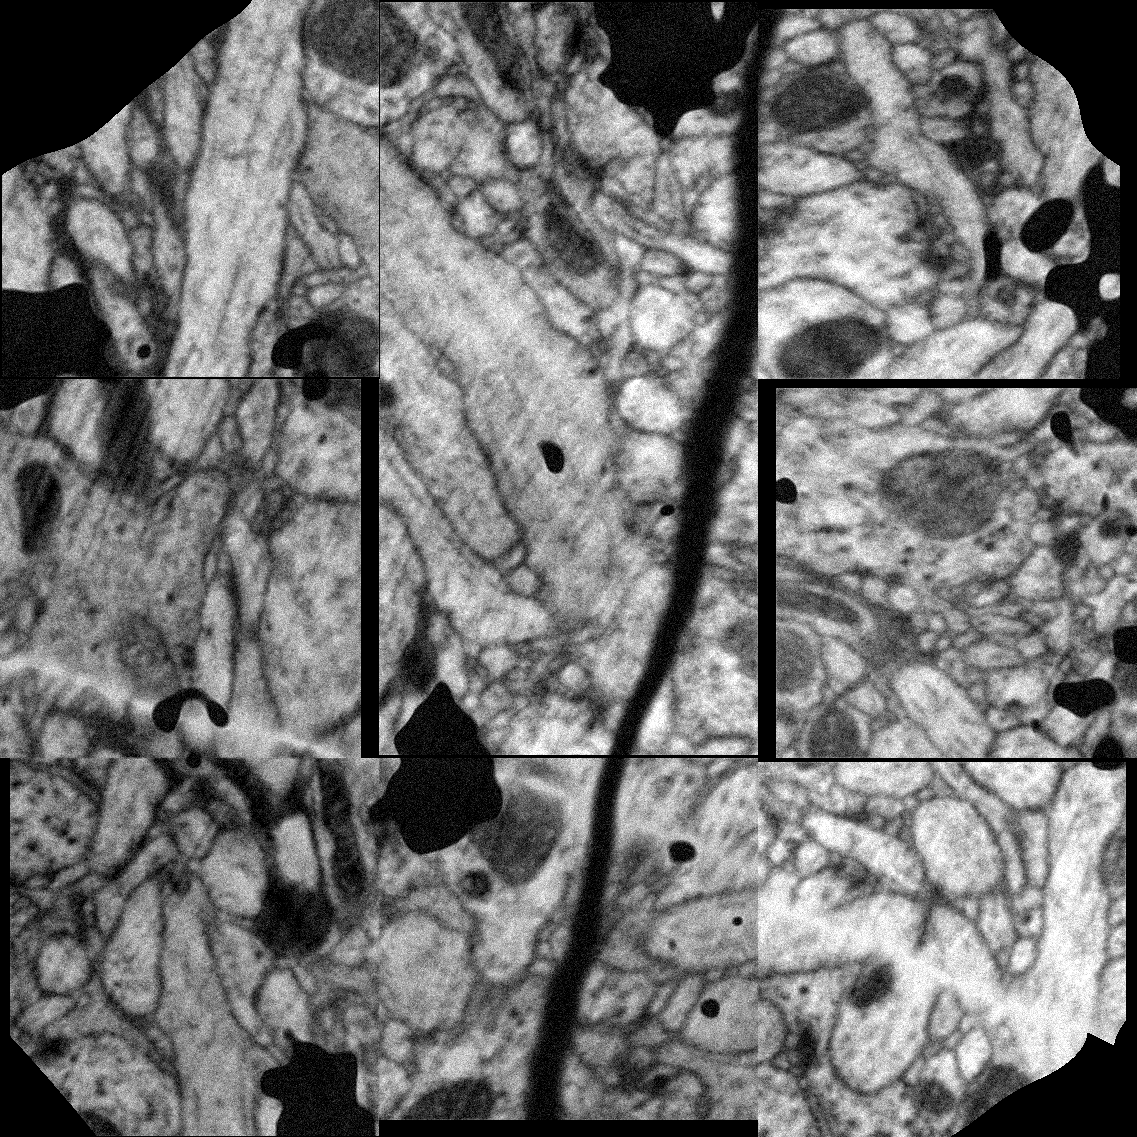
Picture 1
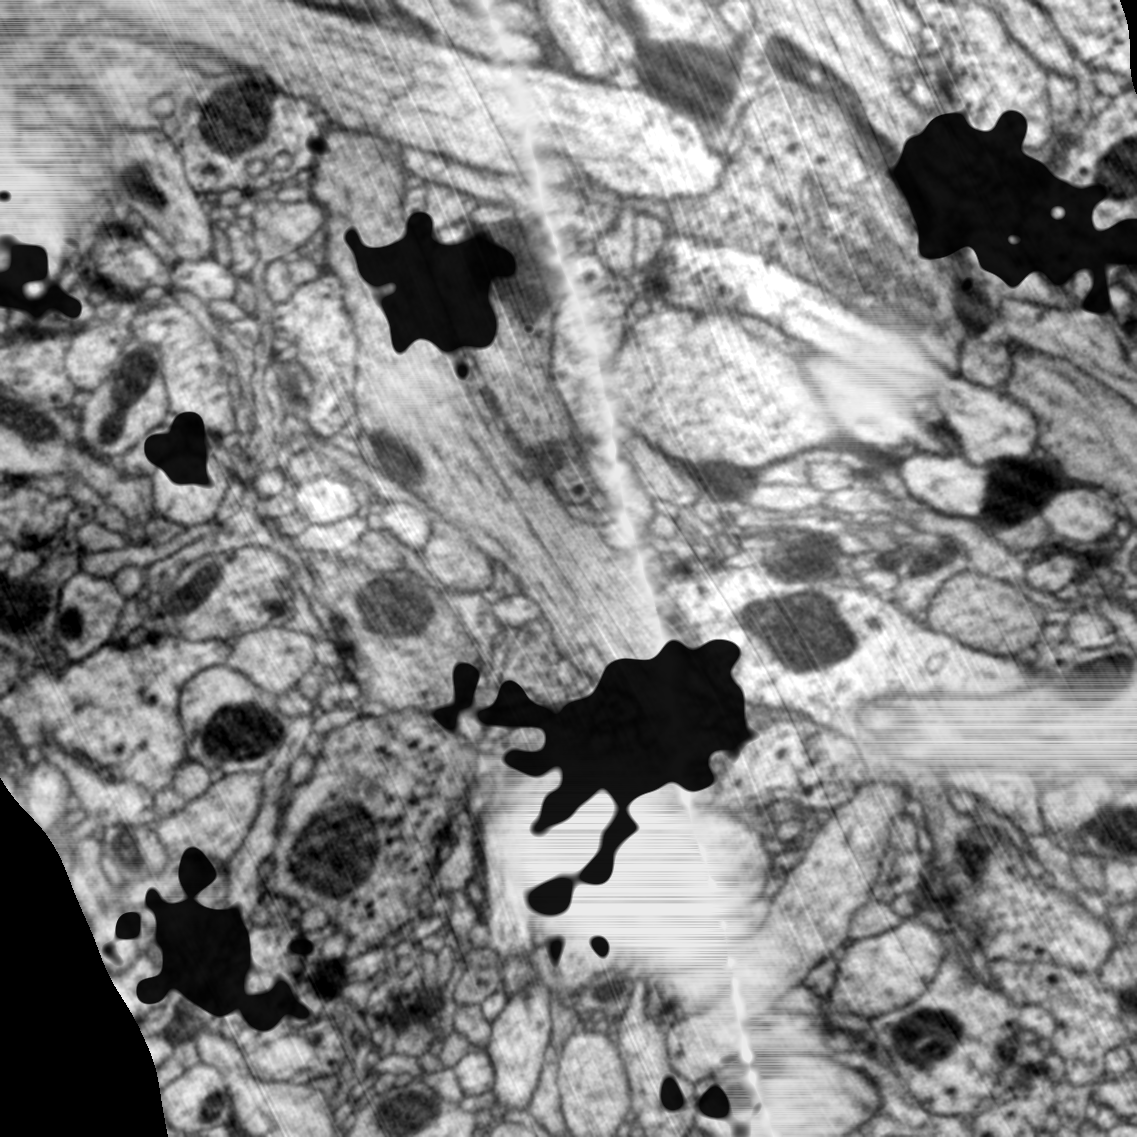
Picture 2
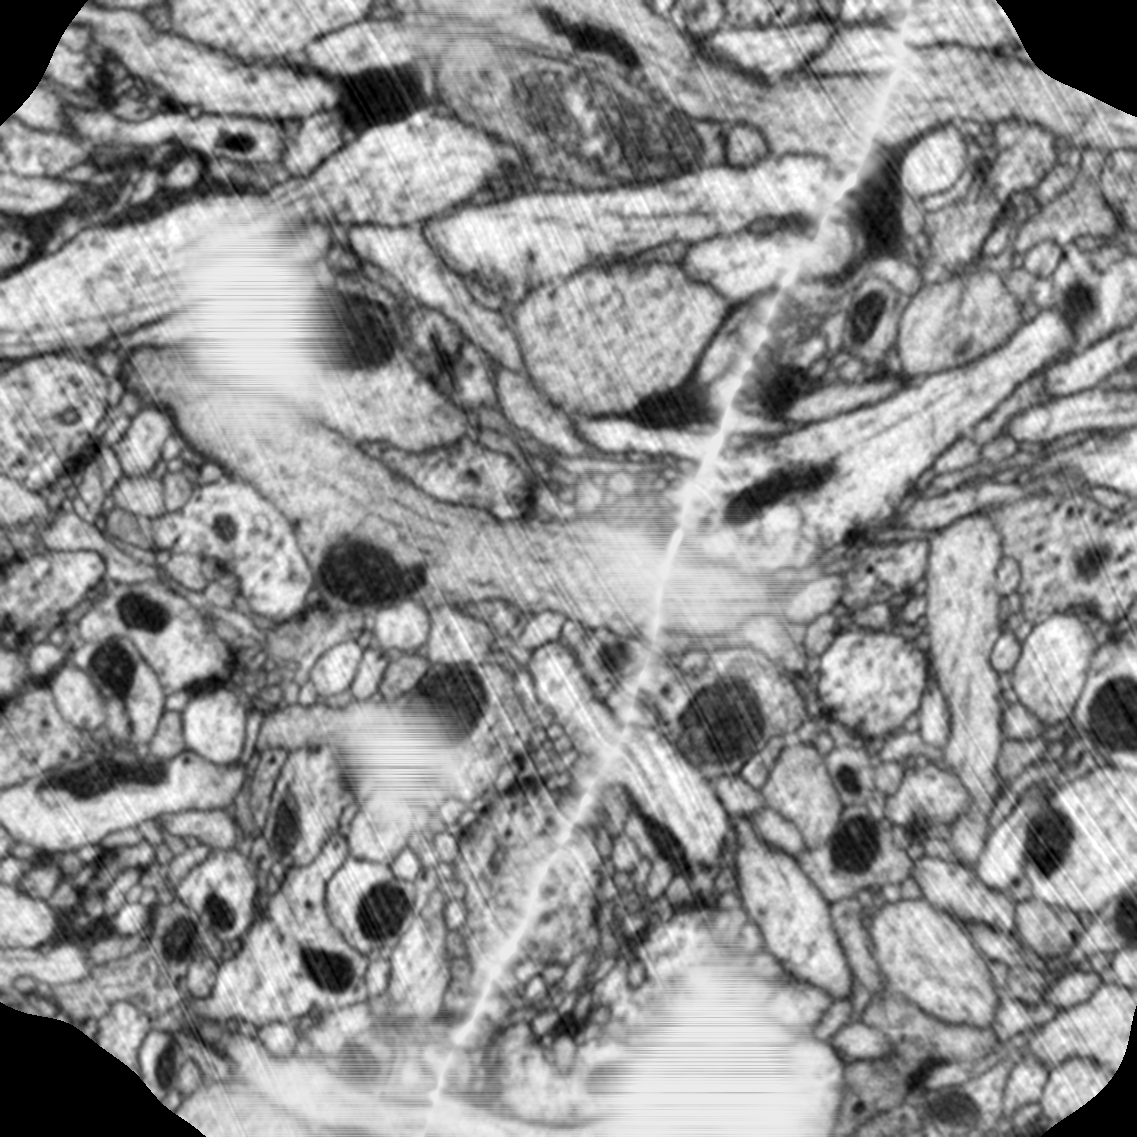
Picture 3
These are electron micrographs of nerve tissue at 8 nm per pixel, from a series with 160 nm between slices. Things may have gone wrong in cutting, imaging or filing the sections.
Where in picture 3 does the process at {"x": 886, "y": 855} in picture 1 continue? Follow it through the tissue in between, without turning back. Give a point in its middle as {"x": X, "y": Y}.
{"x": 955, "y": 891}

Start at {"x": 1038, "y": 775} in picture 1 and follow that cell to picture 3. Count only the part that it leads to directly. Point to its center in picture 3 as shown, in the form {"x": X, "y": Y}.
{"x": 792, "y": 915}

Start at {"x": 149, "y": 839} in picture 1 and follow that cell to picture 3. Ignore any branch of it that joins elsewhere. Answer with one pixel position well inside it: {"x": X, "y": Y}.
{"x": 742, "y": 146}

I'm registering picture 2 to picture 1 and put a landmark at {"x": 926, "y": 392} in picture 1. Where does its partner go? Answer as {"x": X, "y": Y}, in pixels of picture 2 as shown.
{"x": 249, "y": 787}

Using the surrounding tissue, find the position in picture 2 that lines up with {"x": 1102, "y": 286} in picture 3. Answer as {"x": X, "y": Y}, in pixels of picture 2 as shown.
{"x": 1130, "y": 682}

